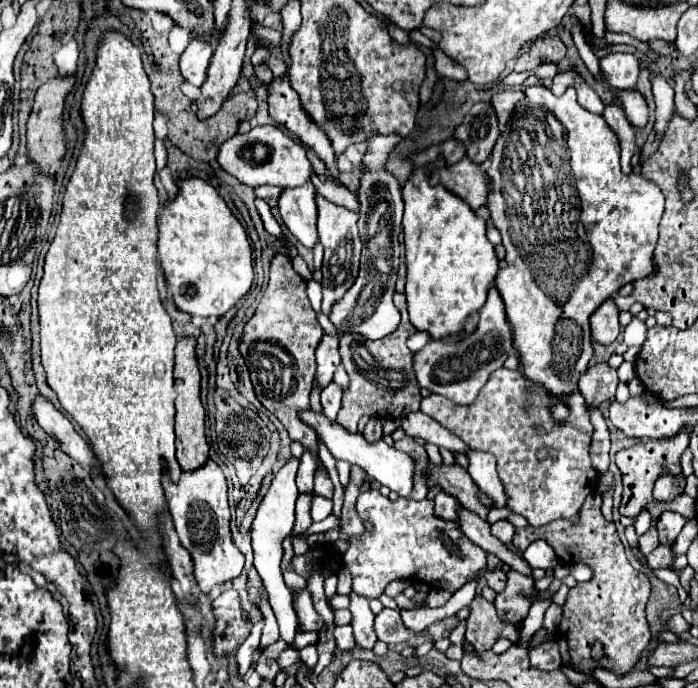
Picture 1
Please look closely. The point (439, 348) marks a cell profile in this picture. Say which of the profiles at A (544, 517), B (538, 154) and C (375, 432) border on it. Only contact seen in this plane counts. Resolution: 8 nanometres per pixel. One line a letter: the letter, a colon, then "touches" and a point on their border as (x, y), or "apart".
A: touches (475, 398)
B: touches (506, 315)
C: apart

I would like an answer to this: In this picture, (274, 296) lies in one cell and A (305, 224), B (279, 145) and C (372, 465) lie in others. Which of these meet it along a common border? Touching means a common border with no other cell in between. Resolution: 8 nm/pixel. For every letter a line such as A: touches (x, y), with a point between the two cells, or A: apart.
A: apart
B: apart
C: touches (307, 422)

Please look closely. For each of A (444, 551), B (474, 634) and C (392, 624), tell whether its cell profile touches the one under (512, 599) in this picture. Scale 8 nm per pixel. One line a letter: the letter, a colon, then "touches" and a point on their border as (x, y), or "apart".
A: apart
B: touches (502, 621)
C: apart

